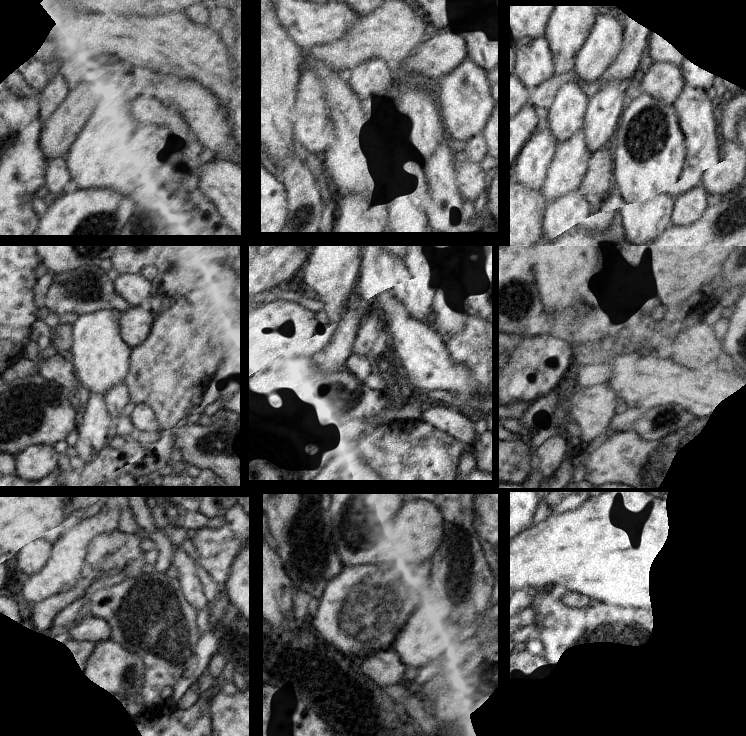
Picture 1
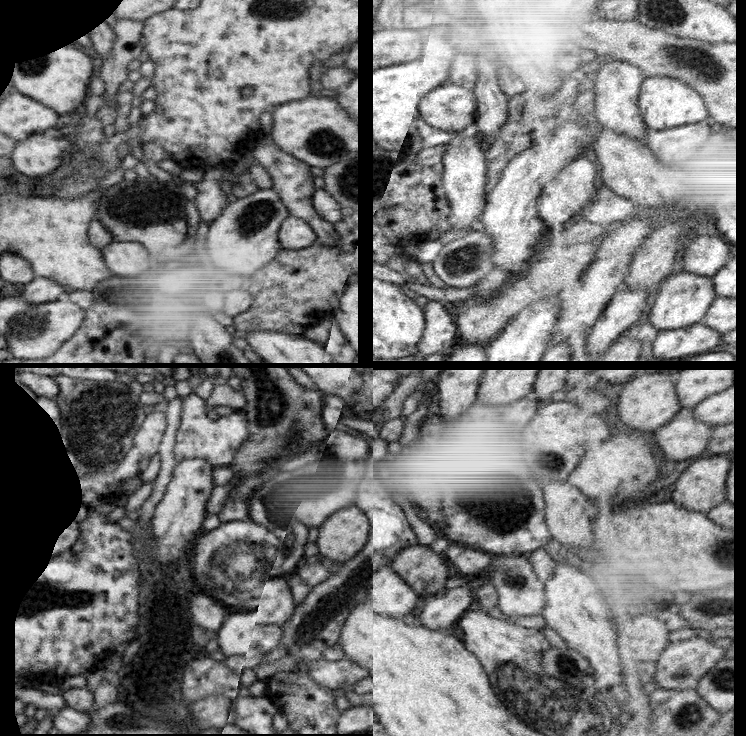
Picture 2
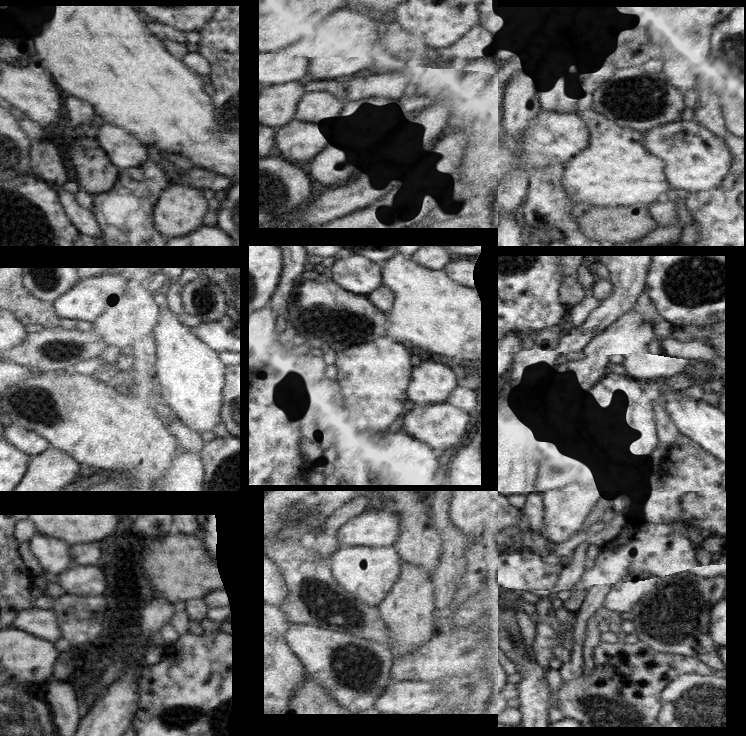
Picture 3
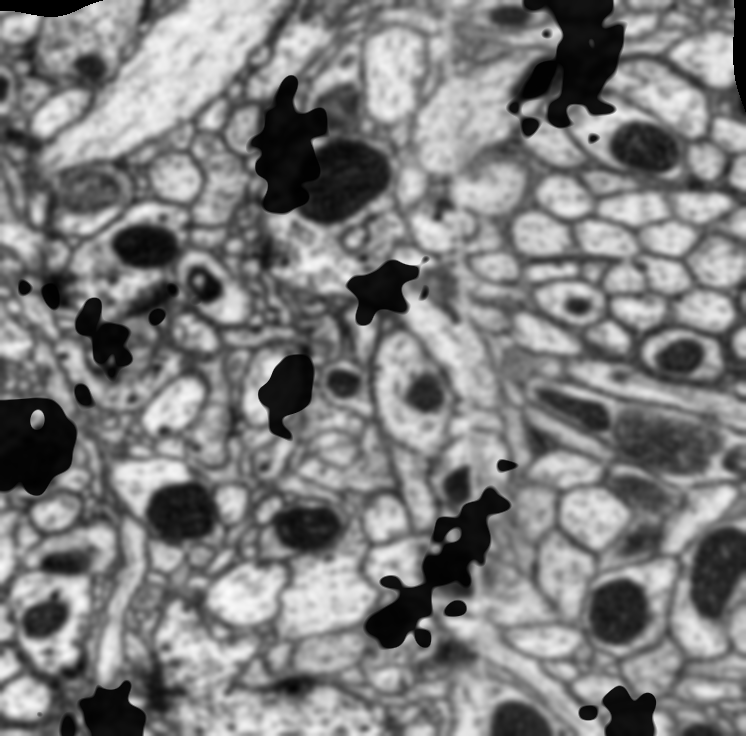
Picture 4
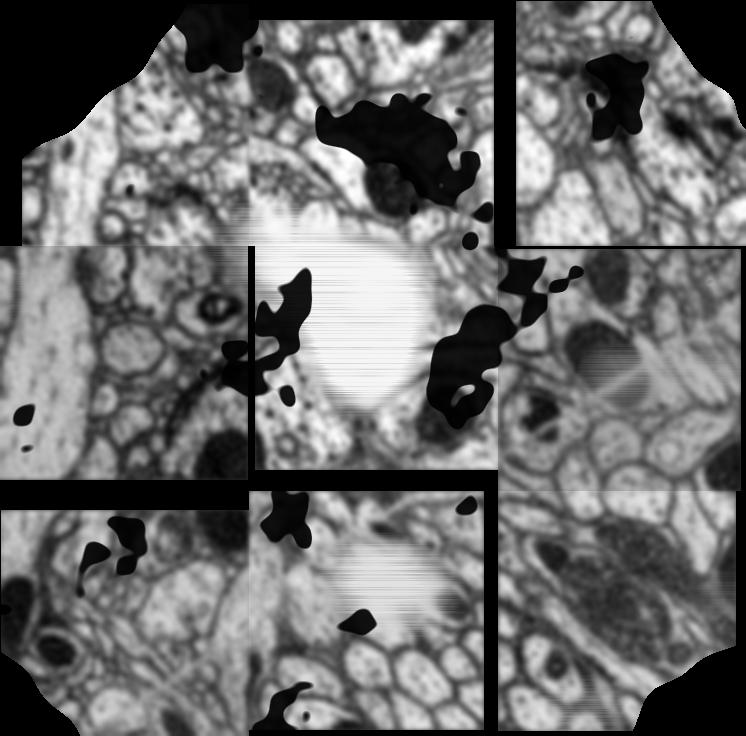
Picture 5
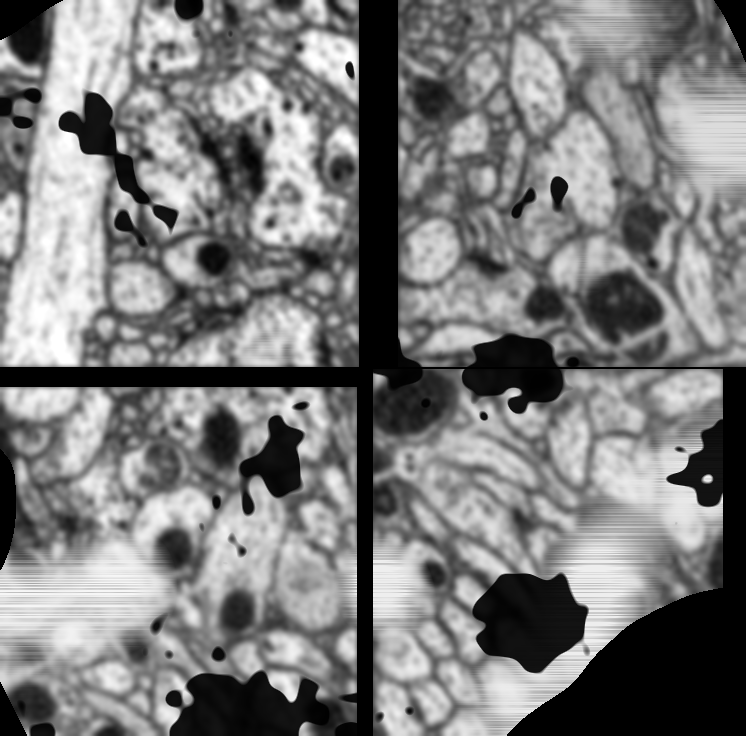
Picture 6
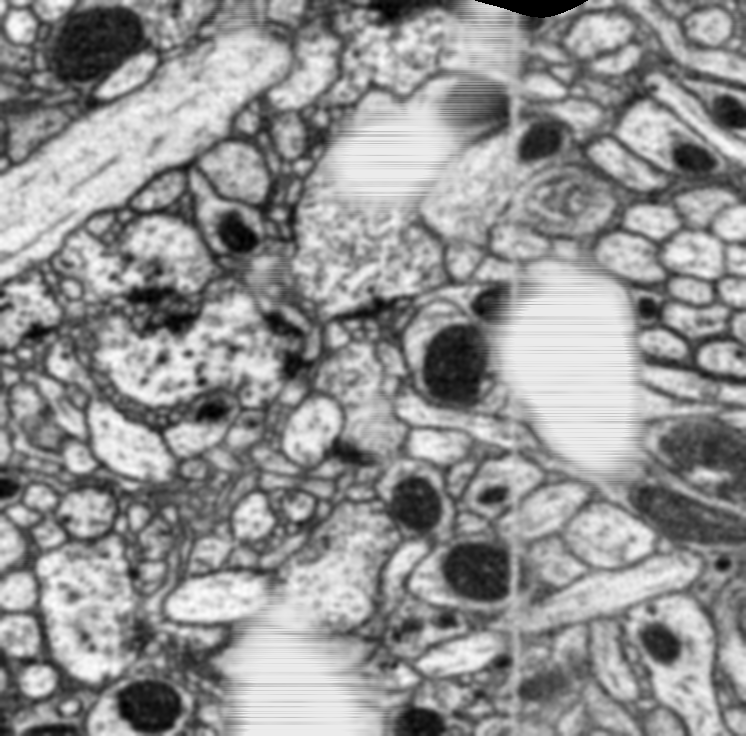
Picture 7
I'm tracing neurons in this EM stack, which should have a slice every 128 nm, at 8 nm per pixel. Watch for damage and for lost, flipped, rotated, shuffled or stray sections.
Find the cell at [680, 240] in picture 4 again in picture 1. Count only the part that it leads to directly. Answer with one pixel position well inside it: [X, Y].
[566, 115]

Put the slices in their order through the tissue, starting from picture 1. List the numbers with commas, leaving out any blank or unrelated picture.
1, 2, 3, 4, 5, 6, 7

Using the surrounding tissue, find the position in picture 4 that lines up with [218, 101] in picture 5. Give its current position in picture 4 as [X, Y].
[1, 384]

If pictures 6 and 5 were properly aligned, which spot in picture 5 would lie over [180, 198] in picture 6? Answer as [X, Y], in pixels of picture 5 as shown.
[165, 254]

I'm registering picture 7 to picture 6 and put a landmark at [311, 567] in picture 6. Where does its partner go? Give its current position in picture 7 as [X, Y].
[546, 213]

